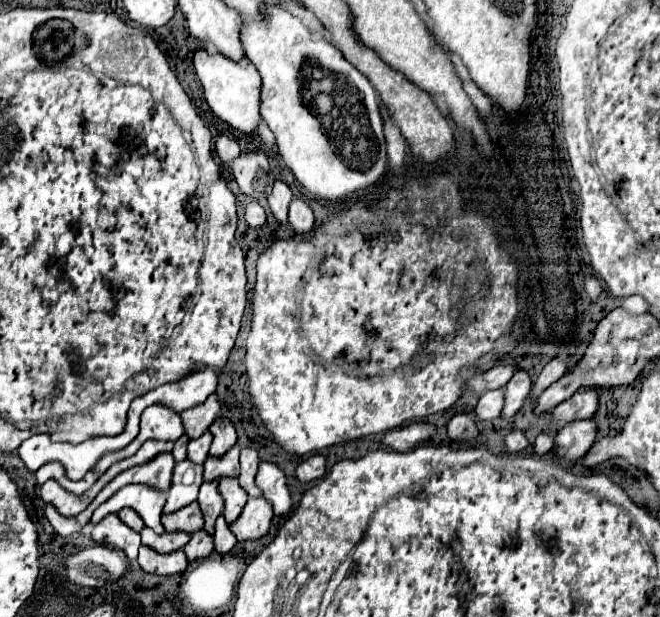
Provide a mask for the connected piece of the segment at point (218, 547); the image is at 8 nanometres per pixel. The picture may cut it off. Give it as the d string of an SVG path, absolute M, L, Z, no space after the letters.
M221 515L221 517L217 519L217 523L215 523L215 533L213 533L215 551L221 553L221 555L225 555L225 553L229 553L229 551L235 547L235 543L237 543L237 539L235 539L235 535L231 533L229 525L225 523L225 517Z

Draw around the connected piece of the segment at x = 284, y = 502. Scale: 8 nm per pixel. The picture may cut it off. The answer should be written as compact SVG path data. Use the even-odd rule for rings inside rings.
M265 461L259 465L257 487L263 491L263 497L271 503L275 515L283 515L291 509L291 493L285 483L285 475L277 465Z

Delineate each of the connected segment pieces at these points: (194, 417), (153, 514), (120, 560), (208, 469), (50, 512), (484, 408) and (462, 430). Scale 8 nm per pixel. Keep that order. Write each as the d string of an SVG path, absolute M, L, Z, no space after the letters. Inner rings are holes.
M211 395L205 403L187 409L181 413L181 421L185 425L185 435L189 439L197 439L203 435L203 431L207 431L211 427L211 423L215 421L219 413L219 401L217 395Z
M127 485L119 489L113 497L109 497L91 517L91 523L99 523L105 515L119 513L123 507L133 509L151 527L155 533L163 533L161 525L161 511L165 505L165 493L157 489L149 489L145 485Z
M89 547L65 557L65 577L75 585L101 587L127 571L127 557L119 549Z
M231 447L223 457L207 457L203 463L203 481L217 481L219 477L237 477L239 473L239 447Z
M47 505L47 507L45 507L45 515L47 515L49 523L53 525L53 529L55 529L55 533L57 533L59 537L67 537L67 535L73 533L73 517L67 519L67 517L59 515L59 513L53 509L53 505Z
M503 389L483 393L475 409L479 419L495 419L501 415L501 411L503 411Z
M455 415L447 425L447 433L453 441L469 441L477 437L477 425L467 415Z

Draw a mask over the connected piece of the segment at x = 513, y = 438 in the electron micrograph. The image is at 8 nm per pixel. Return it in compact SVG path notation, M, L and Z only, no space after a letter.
M511 431L505 437L505 447L507 447L507 453L519 453L519 451L529 447L529 441L527 441L523 431Z

